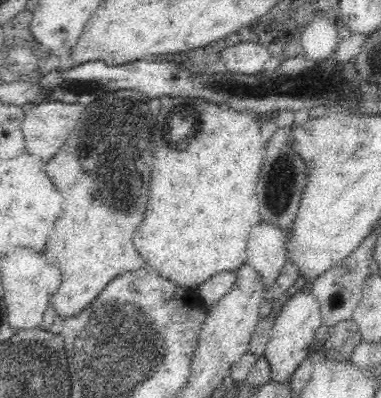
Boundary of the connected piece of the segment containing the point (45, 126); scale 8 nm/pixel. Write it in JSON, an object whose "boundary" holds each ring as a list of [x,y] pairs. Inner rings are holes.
{"boundary":[[[61,101],[34,105],[21,122],[27,153],[46,163],[65,144],[84,109],[82,104]]]}

